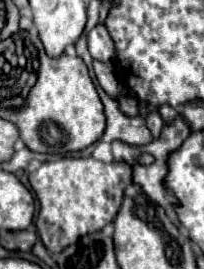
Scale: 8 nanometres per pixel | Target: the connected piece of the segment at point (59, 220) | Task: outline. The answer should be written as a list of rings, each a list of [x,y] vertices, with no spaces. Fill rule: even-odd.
[[[63,157],[47,161],[29,173],[29,183],[39,199],[39,215],[35,221],[39,239],[49,253],[61,253],[67,245],[81,239],[81,235],[101,231],[107,223],[113,223],[121,209],[123,189],[131,183],[131,167],[119,161],[103,163],[93,157]]]

